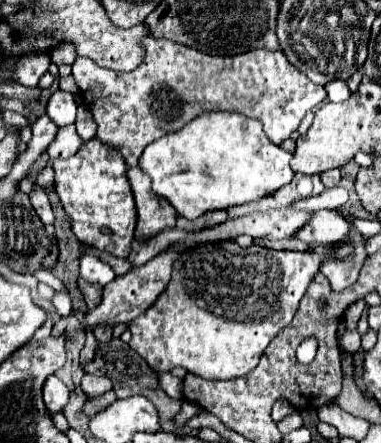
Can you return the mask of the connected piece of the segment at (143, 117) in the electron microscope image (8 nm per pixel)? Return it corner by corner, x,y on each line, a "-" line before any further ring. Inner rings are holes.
147,37
143,45
145,61
131,73
103,69
87,57
77,57
73,63
75,83
97,123
95,139
117,149
129,167
137,165
145,145
209,111
235,111
259,119
267,137
279,145
297,131
307,111
327,99
325,87
297,71
283,51
253,49
243,55
213,57
167,39

